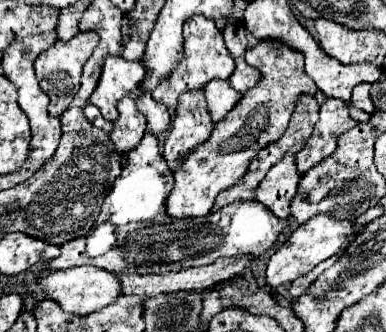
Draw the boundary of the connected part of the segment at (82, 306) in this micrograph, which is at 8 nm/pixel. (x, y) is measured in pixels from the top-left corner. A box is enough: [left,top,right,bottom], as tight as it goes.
[39,266,121,316]

